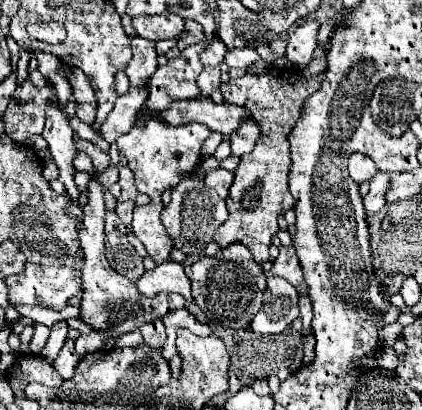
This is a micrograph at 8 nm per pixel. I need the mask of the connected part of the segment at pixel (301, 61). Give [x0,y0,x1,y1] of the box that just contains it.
[286,21,318,67]

